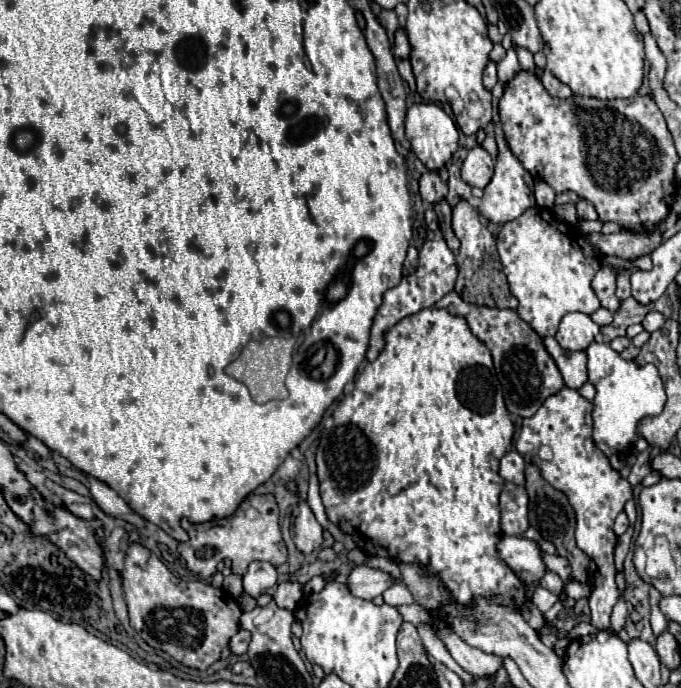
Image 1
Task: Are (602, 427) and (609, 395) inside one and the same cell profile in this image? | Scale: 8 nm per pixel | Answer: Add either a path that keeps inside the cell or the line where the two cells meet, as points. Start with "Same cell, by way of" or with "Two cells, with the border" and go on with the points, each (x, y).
Same cell, by way of (609, 415)

